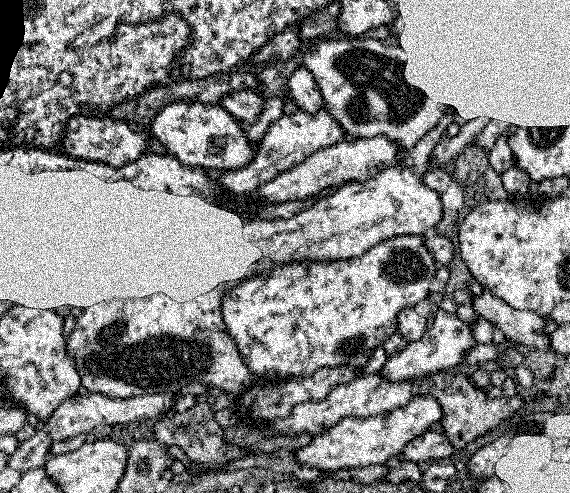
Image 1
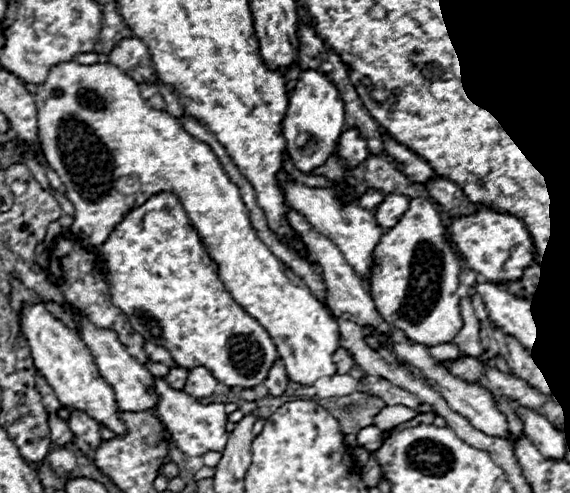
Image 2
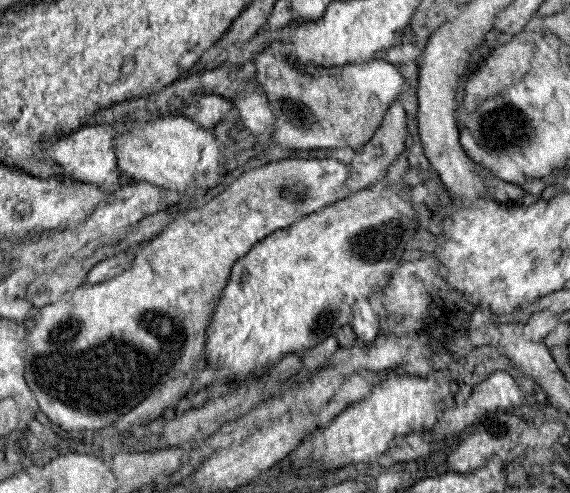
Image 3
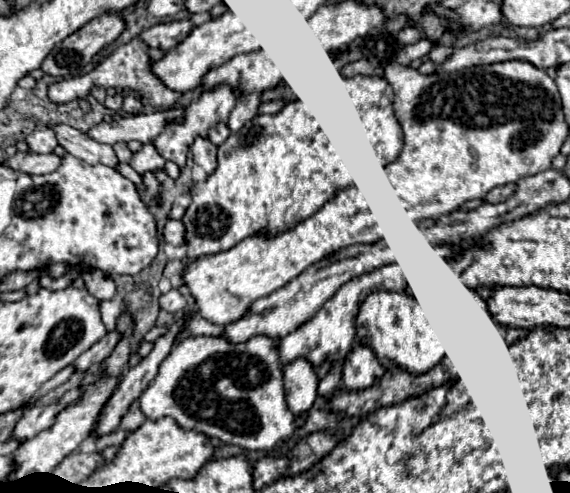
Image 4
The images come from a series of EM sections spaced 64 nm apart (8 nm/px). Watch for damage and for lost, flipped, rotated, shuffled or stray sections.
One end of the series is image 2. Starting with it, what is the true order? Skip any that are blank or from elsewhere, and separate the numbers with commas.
2, 1, 4, 3

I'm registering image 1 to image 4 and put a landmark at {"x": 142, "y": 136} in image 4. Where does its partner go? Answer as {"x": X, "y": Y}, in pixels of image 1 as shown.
{"x": 474, "y": 345}

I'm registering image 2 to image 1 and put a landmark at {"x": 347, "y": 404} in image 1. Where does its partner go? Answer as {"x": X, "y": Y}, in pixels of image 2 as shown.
{"x": 101, "y": 348}

